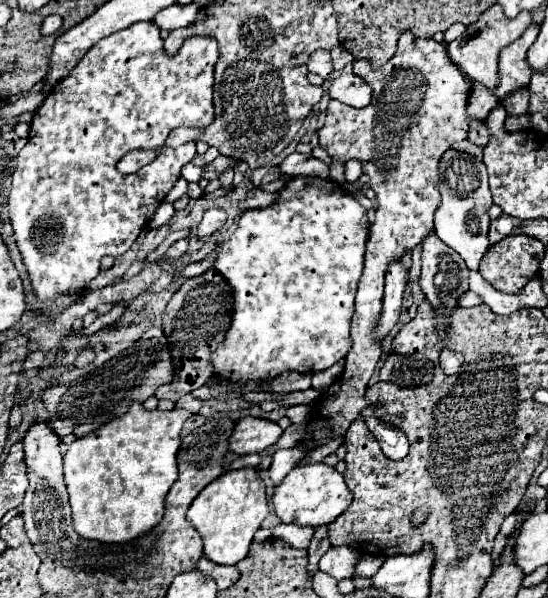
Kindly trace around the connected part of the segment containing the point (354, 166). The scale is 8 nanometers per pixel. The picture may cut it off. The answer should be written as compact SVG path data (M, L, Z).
M350 159L350 161L344 163L346 183L354 183L360 175L362 175L362 167L360 167L360 161L358 161L358 159Z

